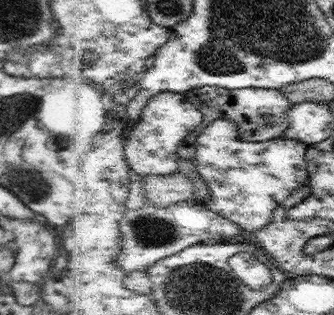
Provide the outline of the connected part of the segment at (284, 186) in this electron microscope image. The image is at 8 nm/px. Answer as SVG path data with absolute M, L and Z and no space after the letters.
M220 118L213 124L204 126L199 134L198 155L194 163L210 187L211 195L205 203L211 210L238 222L247 232L256 234L275 222L275 210L310 181L310 145L300 140L283 136L267 142L247 142L241 139L237 123L228 118Z

